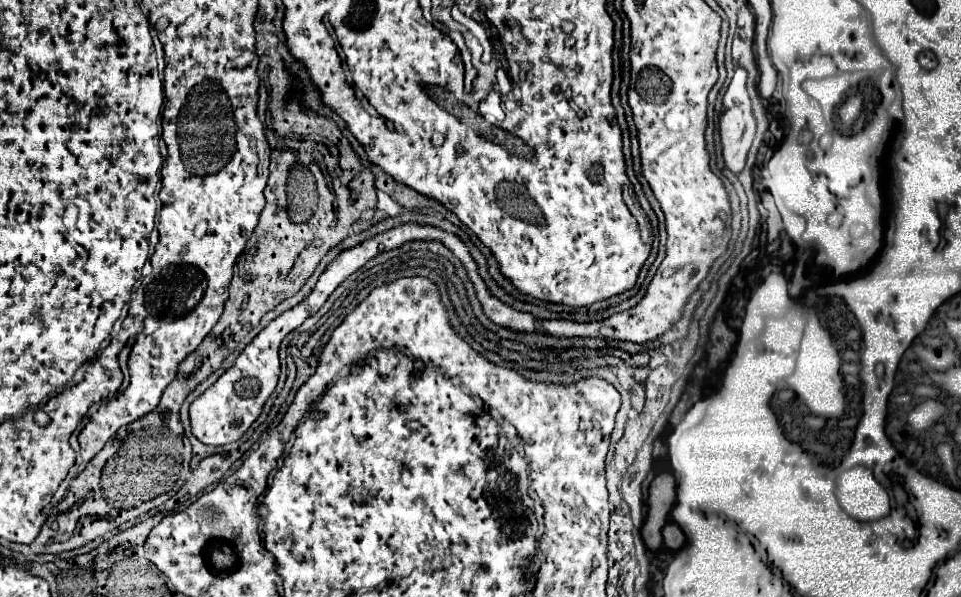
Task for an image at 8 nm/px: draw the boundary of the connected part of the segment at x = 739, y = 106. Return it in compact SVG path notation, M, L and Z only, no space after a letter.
M735 67L735 75L723 97L723 111L719 117L725 165L733 173L743 171L757 127L745 83L747 71L743 67Z

